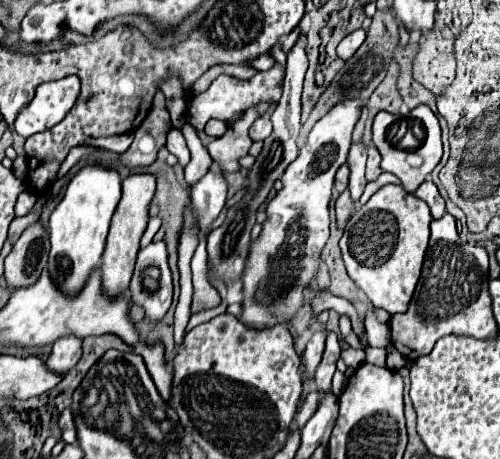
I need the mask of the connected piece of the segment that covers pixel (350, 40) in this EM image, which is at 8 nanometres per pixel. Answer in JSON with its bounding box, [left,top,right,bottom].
[337,29,365,61]

